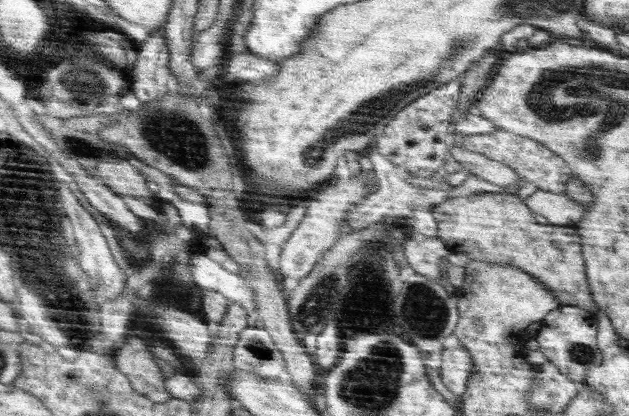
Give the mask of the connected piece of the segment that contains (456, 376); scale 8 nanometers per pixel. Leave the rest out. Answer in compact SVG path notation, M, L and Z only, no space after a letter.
M459 344L453 351L444 351L440 378L454 396L462 397L465 394L473 372L473 356L470 356L466 346Z

